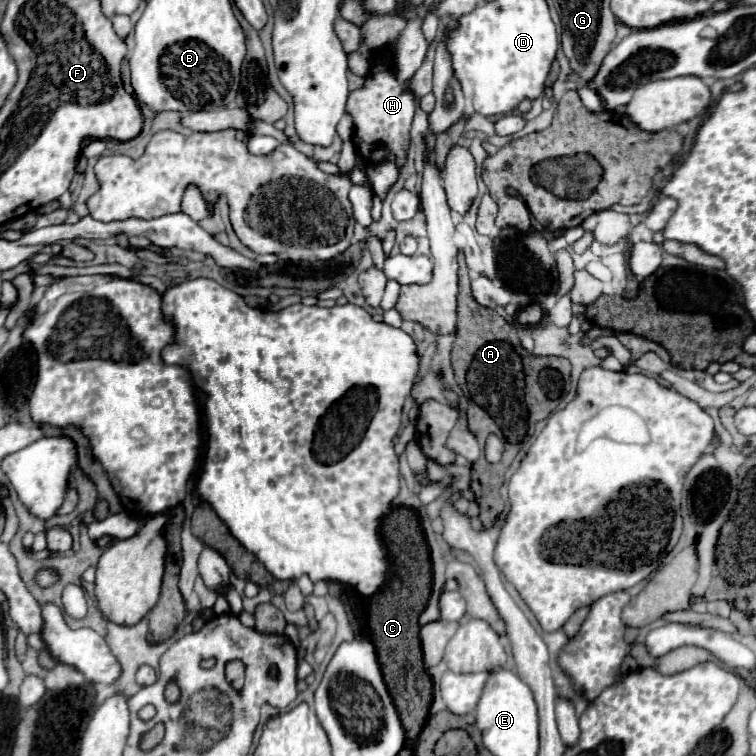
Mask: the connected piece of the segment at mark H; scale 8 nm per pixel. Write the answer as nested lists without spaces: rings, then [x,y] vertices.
[[[388,50],[372,52],[370,70],[364,78],[364,86],[350,92],[346,112],[354,120],[352,142],[358,150],[360,160],[368,166],[376,166],[388,160],[402,168],[410,148],[410,126],[416,112],[416,96],[410,88],[410,80],[398,80],[392,56],[386,52]]]

